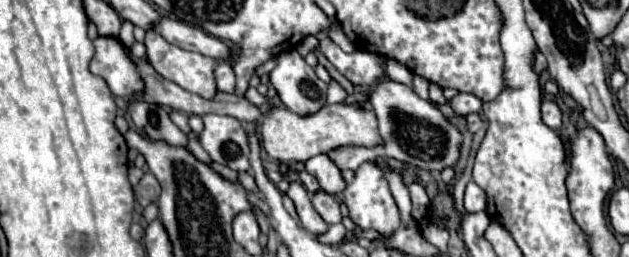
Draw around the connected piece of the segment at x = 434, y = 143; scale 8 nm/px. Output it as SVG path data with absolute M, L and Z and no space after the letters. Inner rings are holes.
M386 79L372 91L370 103L374 113L378 115L378 127L384 143L374 149L338 147L336 151L330 151L328 157L336 163L338 169L358 169L364 161L370 161L374 157L398 159L426 171L442 171L444 167L452 167L458 161L462 143L460 131L440 113L434 103L420 99L410 87Z

